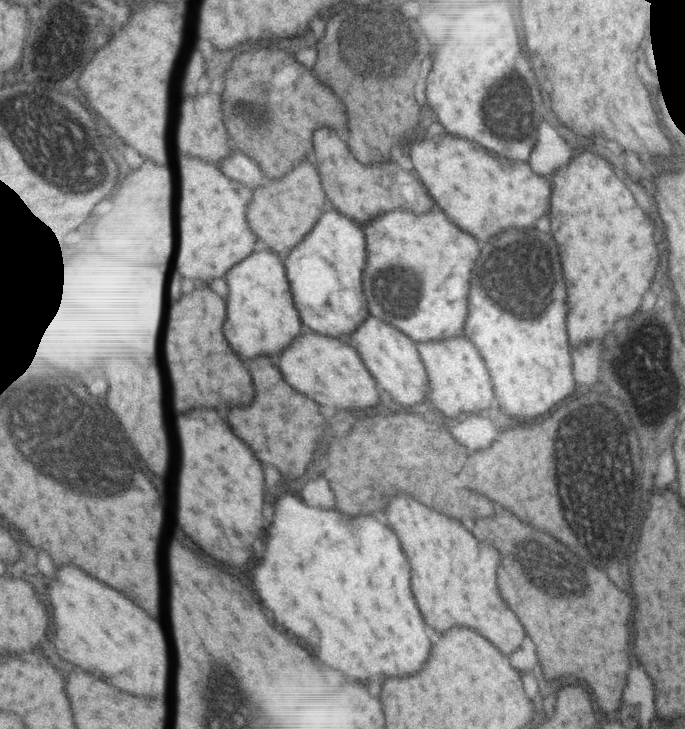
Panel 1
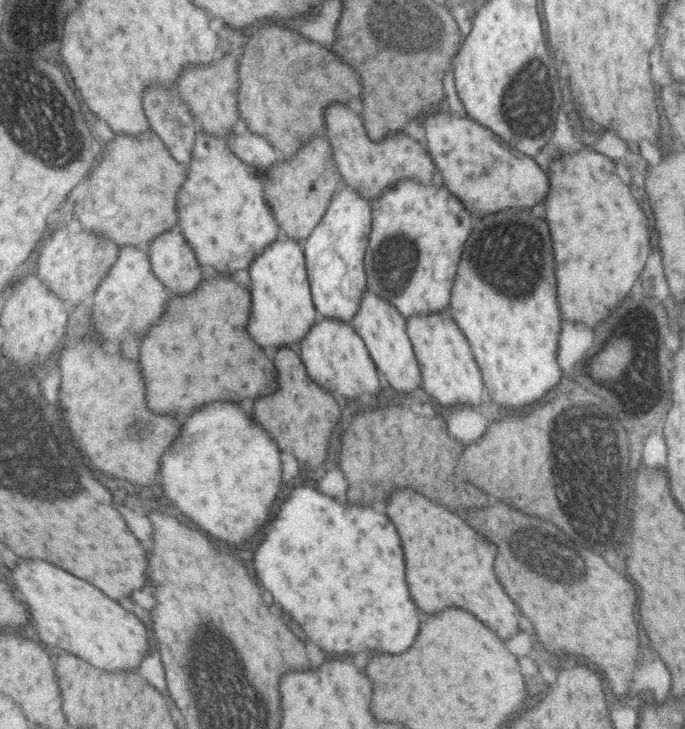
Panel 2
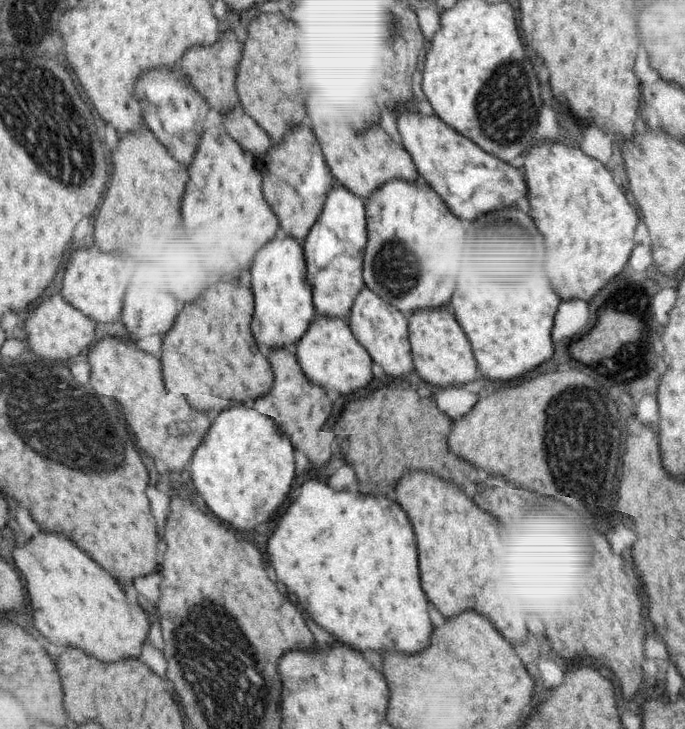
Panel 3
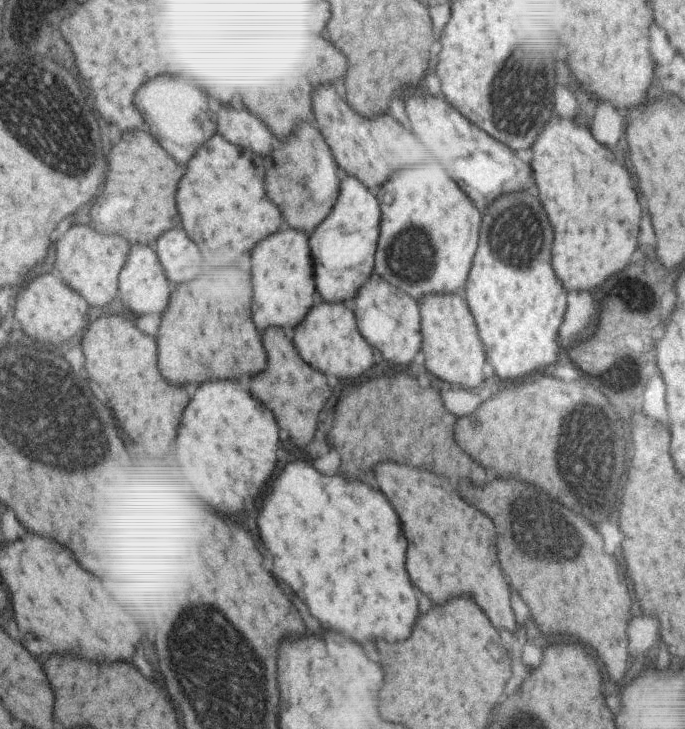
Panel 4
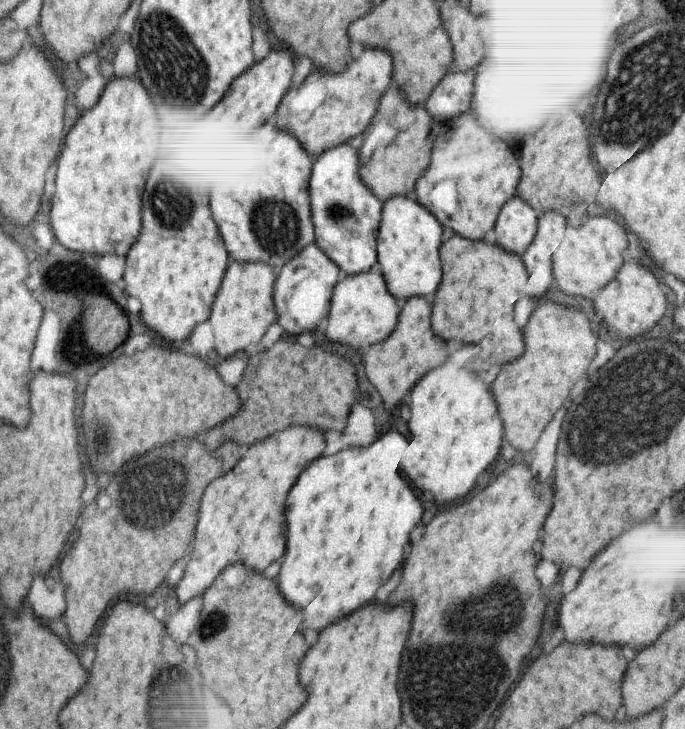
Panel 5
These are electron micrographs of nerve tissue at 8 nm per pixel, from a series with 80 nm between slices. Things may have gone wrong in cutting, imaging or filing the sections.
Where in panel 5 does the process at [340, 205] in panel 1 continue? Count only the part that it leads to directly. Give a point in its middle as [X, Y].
[327, 109]

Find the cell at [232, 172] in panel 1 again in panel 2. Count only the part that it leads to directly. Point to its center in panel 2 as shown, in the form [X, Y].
[258, 152]

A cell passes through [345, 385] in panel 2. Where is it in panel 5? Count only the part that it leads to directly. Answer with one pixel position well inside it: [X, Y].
[360, 313]

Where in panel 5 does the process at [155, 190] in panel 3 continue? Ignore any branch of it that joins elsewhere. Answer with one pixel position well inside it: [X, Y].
[554, 167]

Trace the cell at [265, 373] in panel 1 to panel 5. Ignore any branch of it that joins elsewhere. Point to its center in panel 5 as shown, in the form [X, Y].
[390, 367]

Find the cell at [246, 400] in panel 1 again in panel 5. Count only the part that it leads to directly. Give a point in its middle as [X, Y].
[483, 299]

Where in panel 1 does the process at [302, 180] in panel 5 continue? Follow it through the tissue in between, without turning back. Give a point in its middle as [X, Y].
[419, 260]

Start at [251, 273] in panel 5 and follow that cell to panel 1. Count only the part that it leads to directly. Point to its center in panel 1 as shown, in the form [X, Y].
[460, 387]

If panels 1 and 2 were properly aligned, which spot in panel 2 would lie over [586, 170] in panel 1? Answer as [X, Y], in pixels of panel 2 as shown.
[590, 176]

